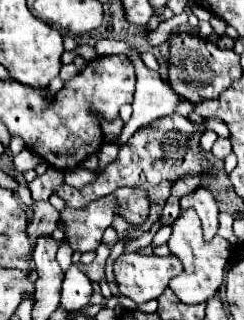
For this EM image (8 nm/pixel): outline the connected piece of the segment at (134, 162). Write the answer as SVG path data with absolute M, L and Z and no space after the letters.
M167 115L167 117L161 117L157 119L155 123L151 123L149 127L141 127L139 131L135 131L133 139L129 139L117 159L113 163L109 163L105 167L105 171L99 173L97 181L83 189L75 189L75 187L69 187L69 185L61 185L59 189L55 189L55 193L59 193L67 205L73 205L73 207L81 207L85 205L85 201L93 201L93 197L103 197L103 195L109 195L113 193L117 187L137 187L137 189L143 189L149 197L149 203L151 203L151 211L149 211L149 217L143 225L132 226L124 220L123 217L116 215L112 223L112 227L116 230L118 240L125 240L129 242L140 237L161 215L161 209L169 197L169 185L173 185L173 181L185 173L203 173L209 169L209 163L203 159L201 151L199 151L199 137L201 137L201 131L191 125L185 117L181 115Z

